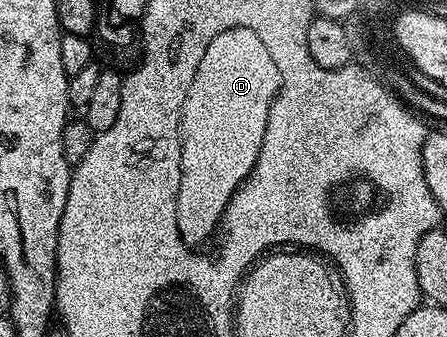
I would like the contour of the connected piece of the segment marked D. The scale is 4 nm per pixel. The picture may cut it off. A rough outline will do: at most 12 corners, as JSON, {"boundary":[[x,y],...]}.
{"boundary":[[216,35],[182,118],[178,234],[202,247],[254,169],[281,82]]}

